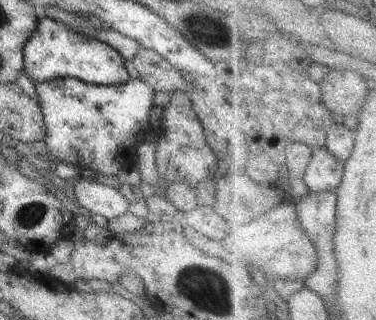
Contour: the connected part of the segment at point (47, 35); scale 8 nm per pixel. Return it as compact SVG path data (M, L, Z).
M38 18L38 26L23 46L24 71L35 82L77 78L85 83L116 86L129 78L124 57L111 44L71 30L52 18Z

